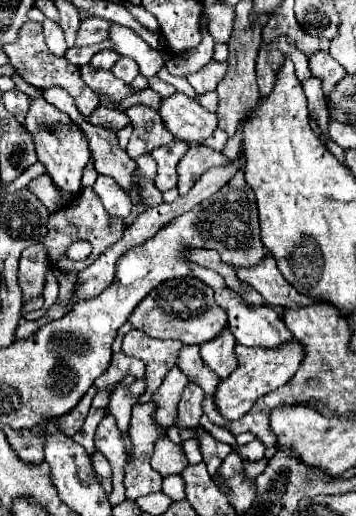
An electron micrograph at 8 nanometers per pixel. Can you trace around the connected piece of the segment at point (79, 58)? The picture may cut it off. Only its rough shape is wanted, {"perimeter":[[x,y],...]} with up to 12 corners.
{"perimeter":[[109,40],[87,48],[69,48],[65,58],[75,66],[91,62],[93,52],[114,50]]}

